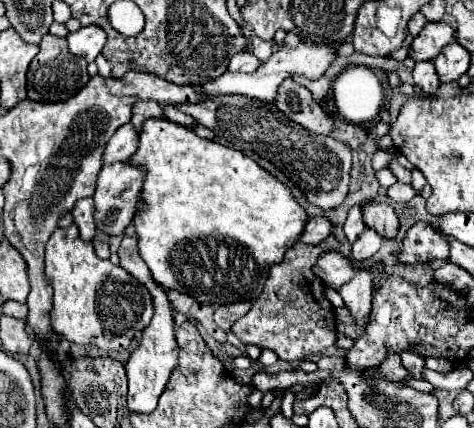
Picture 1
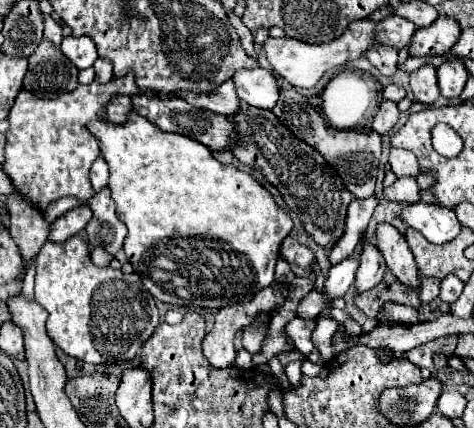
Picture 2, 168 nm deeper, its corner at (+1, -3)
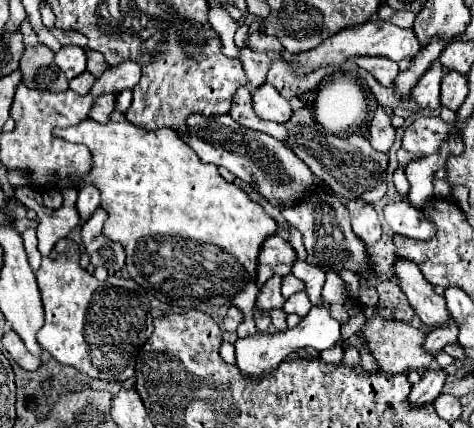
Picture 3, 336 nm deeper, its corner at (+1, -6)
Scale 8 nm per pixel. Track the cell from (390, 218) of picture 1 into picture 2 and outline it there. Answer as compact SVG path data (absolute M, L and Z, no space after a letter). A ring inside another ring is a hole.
M381 223L377 227L377 249L383 253L389 271L403 283L413 289L421 287L419 269L415 257L405 241L405 237L391 225Z

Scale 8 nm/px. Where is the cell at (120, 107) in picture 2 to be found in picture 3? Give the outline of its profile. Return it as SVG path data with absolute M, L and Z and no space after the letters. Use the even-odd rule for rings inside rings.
M103 94L95 100L95 106L91 108L89 118L93 118L99 124L107 124L113 110L115 110L115 94Z

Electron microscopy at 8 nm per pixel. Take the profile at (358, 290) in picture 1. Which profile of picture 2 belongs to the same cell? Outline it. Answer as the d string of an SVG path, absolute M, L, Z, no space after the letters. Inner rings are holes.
M365 233L361 235L361 243L363 243L363 253L359 259L359 269L357 269L357 279L355 279L359 293L373 289L377 283L381 283L381 277L387 269L383 255L371 241L367 241Z

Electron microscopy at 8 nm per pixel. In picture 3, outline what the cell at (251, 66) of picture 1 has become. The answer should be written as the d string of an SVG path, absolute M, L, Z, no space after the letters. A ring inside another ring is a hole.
M265 82L265 84L261 84L259 88L253 90L253 110L263 120L285 122L285 120L289 120L291 106L277 92L277 88L273 88L273 84Z

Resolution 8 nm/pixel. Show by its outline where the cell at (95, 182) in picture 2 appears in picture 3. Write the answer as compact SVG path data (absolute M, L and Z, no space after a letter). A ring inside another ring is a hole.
M85 184L85 186L79 190L77 210L79 210L83 222L93 214L93 210L99 206L99 202L101 202L101 194L99 194L99 188L97 188L97 186Z

